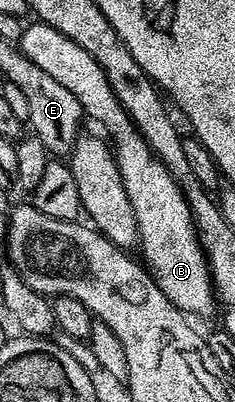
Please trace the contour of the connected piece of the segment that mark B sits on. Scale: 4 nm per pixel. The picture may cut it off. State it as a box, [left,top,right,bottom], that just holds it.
[17,20,217,316]

